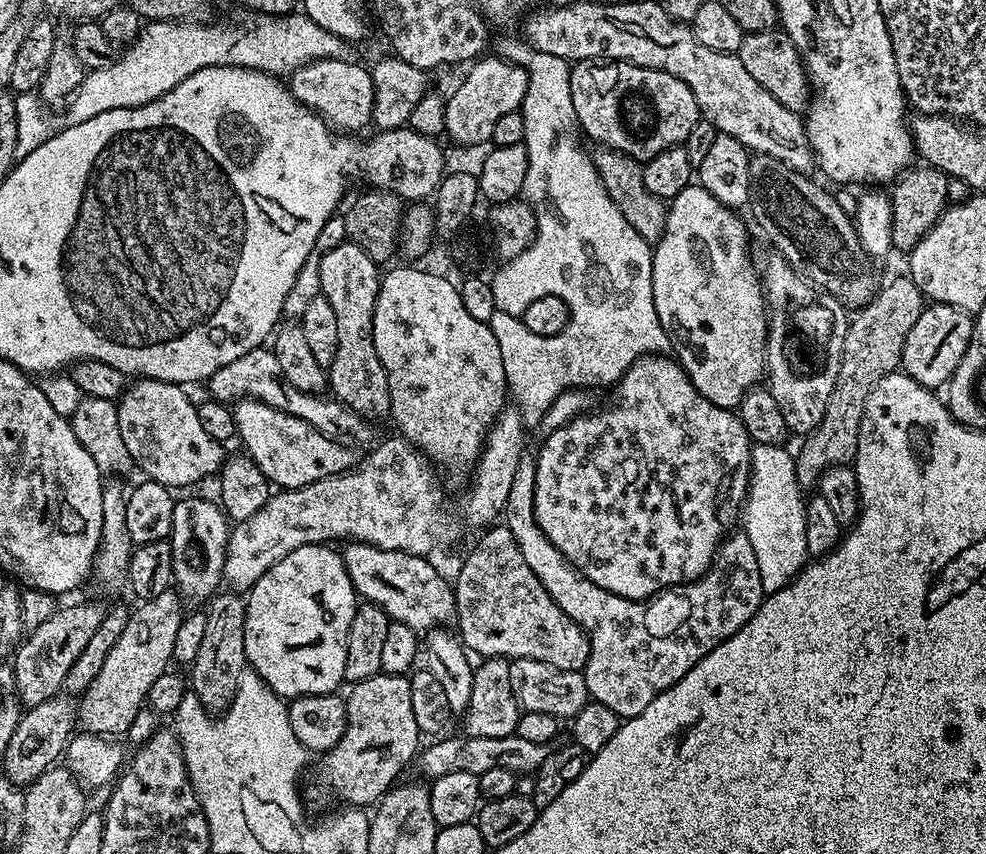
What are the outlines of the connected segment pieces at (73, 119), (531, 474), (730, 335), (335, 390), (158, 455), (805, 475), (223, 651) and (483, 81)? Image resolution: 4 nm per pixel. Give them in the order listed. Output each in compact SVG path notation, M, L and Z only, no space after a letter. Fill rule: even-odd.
M259 14L245 15L245 20L236 20L233 24L208 24L209 22L173 22L157 20L149 23L140 35L127 45L128 52L121 55L110 66L91 69L84 80L72 93L66 107L60 112L53 110L40 99L36 92L21 92L14 99L14 114L18 126L18 142L16 143L16 160L24 160L31 152L38 150L42 142L52 136L57 136L63 128L74 126L78 122L86 122L90 118L98 118L98 114L106 114L119 108L137 108L143 104L154 102L160 96L165 96L178 82L186 82L190 74L210 66L230 66L231 68L253 68L259 72L273 74L291 74L302 66L313 64L315 60L331 62L342 60L349 55L349 45L339 37L310 19L305 14L290 16L262 16Z
M525 454L521 456L518 462L518 471L514 474L514 483L510 485L510 495L506 497L506 506L502 513L503 527L508 528L510 534L514 534L514 542L518 542L518 550L522 550L522 558L526 558L526 566L530 566L530 570L534 570L538 582L542 582L546 594L550 594L550 598L554 598L554 602L558 602L558 606L561 610L563 610L571 620L578 622L580 629L588 635L590 654L588 655L588 661L586 662L583 673L584 681L588 687L589 697L591 697L595 703L601 704L602 706L610 706L610 710L614 710L616 716L627 718L629 716L642 714L642 710L646 710L646 706L650 706L656 702L660 692L664 692L670 686L674 686L674 682L681 680L699 660L706 658L706 654L710 654L710 650L714 650L722 642L726 642L726 638L738 634L738 630L742 630L742 626L746 626L746 622L750 622L750 618L754 618L754 614L759 610L760 603L764 600L766 594L762 590L762 578L758 578L758 558L754 558L754 546L750 546L750 538L743 530L736 530L736 533L734 533L732 537L729 535L727 539L721 543L720 547L716 550L716 557L712 559L712 565L709 566L698 579L692 580L688 584L677 584L675 588L666 588L663 592L651 597L651 599L627 600L618 594L610 594L606 590L602 590L602 586L594 586L594 582L590 582L590 578L586 578L573 564L569 564L568 561L564 559L564 556L556 549L554 544L550 542L550 538L546 538L546 534L542 534L542 530L534 518L535 477L535 455Z
M693 182L688 185L682 194L678 194L668 204L668 217L666 218L666 230L662 238L654 245L652 253L652 277L654 278L654 310L658 310L658 322L662 322L662 330L666 330L666 338L684 373L690 378L690 382L696 386L698 394L719 408L739 409L742 398L747 392L757 387L765 379L766 372L762 367L762 346L768 342L768 318L769 313L762 310L760 314L756 313L762 308L762 299L764 297L764 285L759 271L752 272L752 256L744 251L748 248L748 228L739 220L737 213L728 208L714 194L710 194L705 188L700 187L699 183Z
M351 242L334 246L334 250L320 257L318 266L318 278L322 278L320 295L326 298L326 302L330 302L338 322L338 350L334 354L334 362L326 369L328 388L335 399L353 408L359 416L363 416L369 422L377 422L376 420L382 419L383 416L385 419L392 411L390 382L386 378L382 358L378 358L378 350L374 350L374 306L378 302L381 275L381 265L372 260L370 254L362 250L362 246Z
M136 378L125 388L116 404L118 430L122 434L122 442L133 465L137 469L140 467L147 479L156 480L170 490L184 488L187 484L196 484L207 476L215 477L226 459L226 452L220 449L223 448L221 441L210 438L210 434L202 430L202 425L198 423L196 404L184 392L187 391L181 385L171 384L165 380Z
M901 274L885 288L883 285L877 291L876 297L851 317L844 335L838 382L834 382L834 390L830 390L826 414L822 414L822 422L818 422L816 429L803 437L804 445L800 452L795 453L796 473L801 489L815 489L820 476L828 468L836 468L839 464L851 465L855 461L866 398L870 398L879 380L893 375L900 368L906 334L910 334L914 322L918 322L925 307L924 293L912 281L911 276Z
M224 590L212 597L206 605L206 635L202 637L202 646L198 649L198 658L190 665L191 695L202 702L204 711L209 714L223 714L232 704L242 678L248 655L244 641L244 606L243 595L232 590Z
M499 55L477 59L464 76L464 81L457 86L446 100L447 139L456 144L488 144L494 134L494 126L502 114L517 111L523 105L528 89L529 73L520 65L505 60Z

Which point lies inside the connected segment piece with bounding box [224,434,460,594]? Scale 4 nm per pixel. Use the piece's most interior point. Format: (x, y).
(392, 500)

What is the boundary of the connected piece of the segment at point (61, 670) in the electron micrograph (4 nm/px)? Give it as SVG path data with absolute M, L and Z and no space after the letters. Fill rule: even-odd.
M80 602L69 608L57 607L55 614L46 618L42 626L31 629L21 639L11 661L12 673L16 679L16 695L25 709L38 706L61 691L70 666L78 662L78 655L90 642L91 635L104 621L105 607L94 602Z

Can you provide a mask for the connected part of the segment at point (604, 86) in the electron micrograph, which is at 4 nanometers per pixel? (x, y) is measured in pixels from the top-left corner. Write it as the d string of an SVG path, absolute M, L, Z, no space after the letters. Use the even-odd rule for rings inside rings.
M595 59L573 63L571 68L567 77L579 131L587 139L589 136L597 140L597 145L613 148L635 160L643 162L654 158L654 154L662 154L662 150L683 145L690 130L694 130L702 118L698 102L688 87L678 78L656 68L639 68L637 64L627 62L597 62Z

